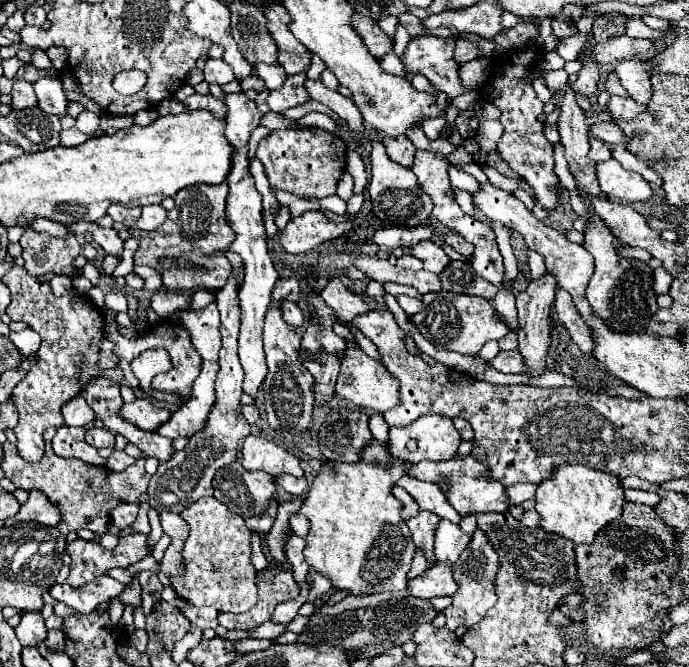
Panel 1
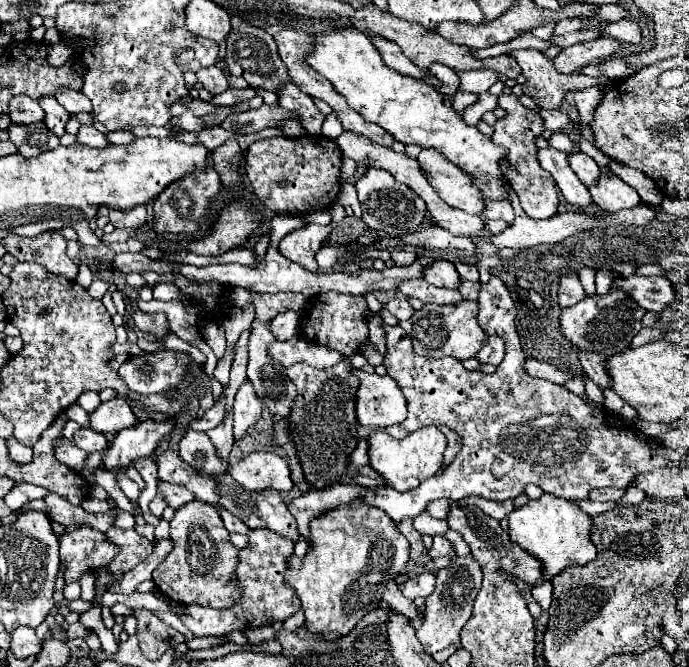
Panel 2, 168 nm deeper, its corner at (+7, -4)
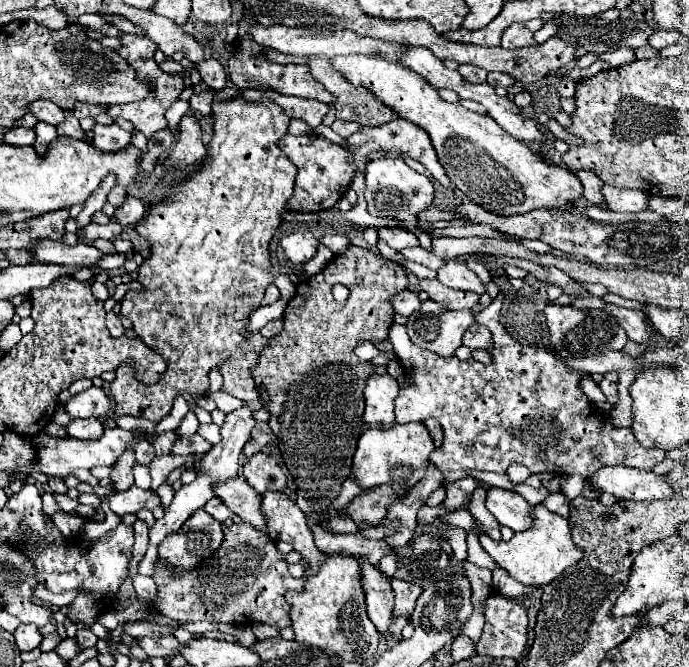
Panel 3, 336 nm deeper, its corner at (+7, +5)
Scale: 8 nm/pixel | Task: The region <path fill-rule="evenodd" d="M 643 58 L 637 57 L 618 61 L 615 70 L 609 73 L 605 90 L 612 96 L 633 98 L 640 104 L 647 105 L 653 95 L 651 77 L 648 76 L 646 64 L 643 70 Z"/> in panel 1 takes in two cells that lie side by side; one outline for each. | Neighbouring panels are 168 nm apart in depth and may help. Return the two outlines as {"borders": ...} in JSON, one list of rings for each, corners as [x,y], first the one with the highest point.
{"borders":[[[[637,57],[629,60],[618,61],[614,73],[617,74],[622,86],[630,94],[630,98],[640,104],[647,105],[653,95],[651,77],[648,76],[646,64],[643,70],[643,58]]],[[[612,71],[607,76],[607,80],[605,82],[605,90],[607,90],[612,96],[622,96],[626,98],[630,98],[630,94],[625,90],[624,86],[622,86],[617,74]]]]}

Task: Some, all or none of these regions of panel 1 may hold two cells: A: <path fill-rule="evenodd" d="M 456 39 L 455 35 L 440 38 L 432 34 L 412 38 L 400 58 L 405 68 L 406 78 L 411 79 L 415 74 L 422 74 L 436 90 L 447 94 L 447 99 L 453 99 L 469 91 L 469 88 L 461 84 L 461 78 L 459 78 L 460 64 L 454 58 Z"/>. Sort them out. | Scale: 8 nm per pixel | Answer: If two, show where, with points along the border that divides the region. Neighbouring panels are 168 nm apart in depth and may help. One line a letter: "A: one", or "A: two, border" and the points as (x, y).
A: one

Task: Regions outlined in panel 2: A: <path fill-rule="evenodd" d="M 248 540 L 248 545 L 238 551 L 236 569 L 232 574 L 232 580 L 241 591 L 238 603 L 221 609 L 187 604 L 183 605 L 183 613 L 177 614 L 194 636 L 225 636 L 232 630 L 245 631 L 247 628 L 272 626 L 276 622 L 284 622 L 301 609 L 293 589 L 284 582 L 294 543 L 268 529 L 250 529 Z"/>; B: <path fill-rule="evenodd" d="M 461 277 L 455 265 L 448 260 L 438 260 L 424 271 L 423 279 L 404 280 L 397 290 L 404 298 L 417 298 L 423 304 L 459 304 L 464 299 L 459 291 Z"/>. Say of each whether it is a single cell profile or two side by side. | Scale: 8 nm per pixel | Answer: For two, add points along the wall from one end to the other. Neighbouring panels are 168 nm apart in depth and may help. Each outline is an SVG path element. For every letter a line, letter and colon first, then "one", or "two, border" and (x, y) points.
A: one
B: two, border (422, 279), (434, 285), (458, 291)

